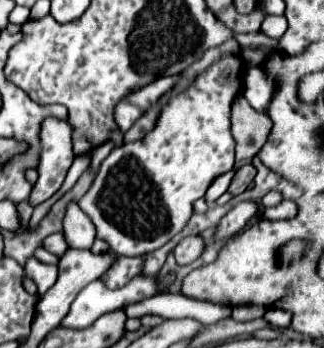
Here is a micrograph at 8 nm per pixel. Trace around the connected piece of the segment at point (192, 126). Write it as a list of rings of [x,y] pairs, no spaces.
[[[223,55],[207,71],[203,71],[189,89],[171,97],[161,109],[155,127],[137,143],[115,147],[99,165],[89,191],[79,199],[79,207],[93,221],[97,239],[109,243],[117,255],[139,257],[151,253],[173,239],[193,215],[193,203],[201,199],[215,177],[233,169],[235,139],[231,137],[229,111],[233,99],[243,91],[243,71],[247,63],[237,55]]]

